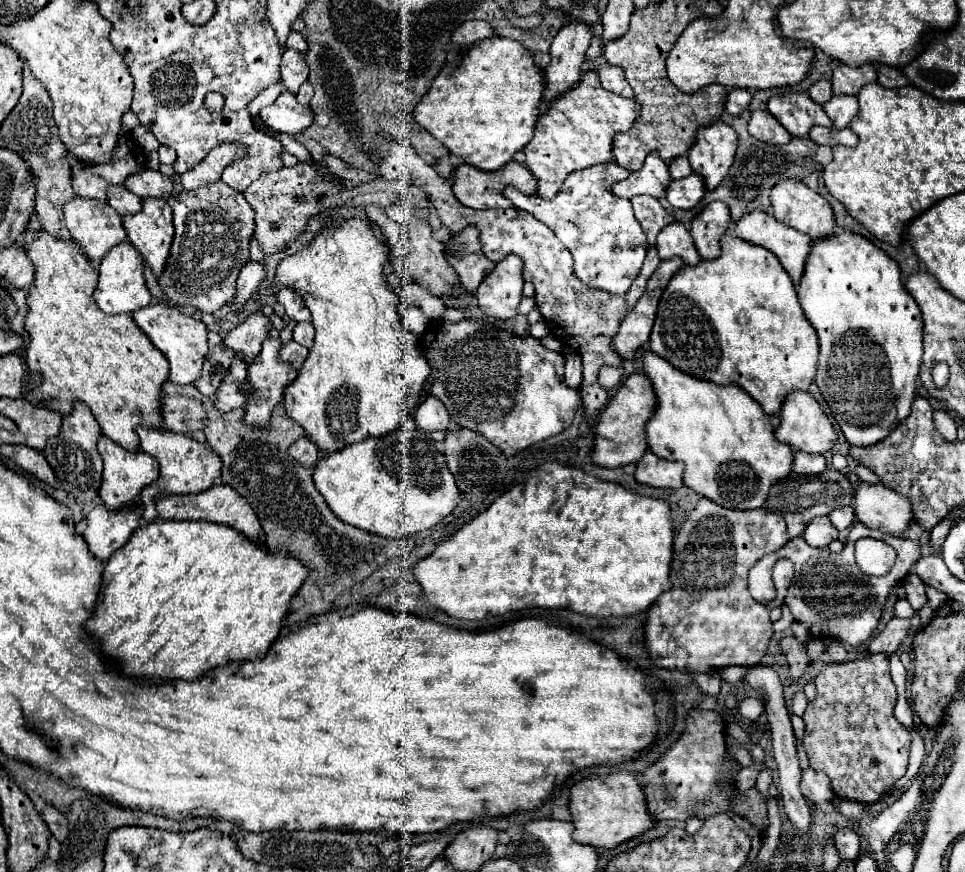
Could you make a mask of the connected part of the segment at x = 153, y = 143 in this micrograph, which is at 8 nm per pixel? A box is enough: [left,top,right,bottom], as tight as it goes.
[132,124,158,152]

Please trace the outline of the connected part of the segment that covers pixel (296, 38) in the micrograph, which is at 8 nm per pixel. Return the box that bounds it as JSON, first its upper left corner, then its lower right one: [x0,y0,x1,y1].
[286,30,308,52]

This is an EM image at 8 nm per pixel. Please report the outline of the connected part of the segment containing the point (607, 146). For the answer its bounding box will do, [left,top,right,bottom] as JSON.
[524,70,640,198]

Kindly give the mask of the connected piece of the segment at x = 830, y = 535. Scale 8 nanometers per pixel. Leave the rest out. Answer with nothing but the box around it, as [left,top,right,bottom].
[804,516,838,548]

